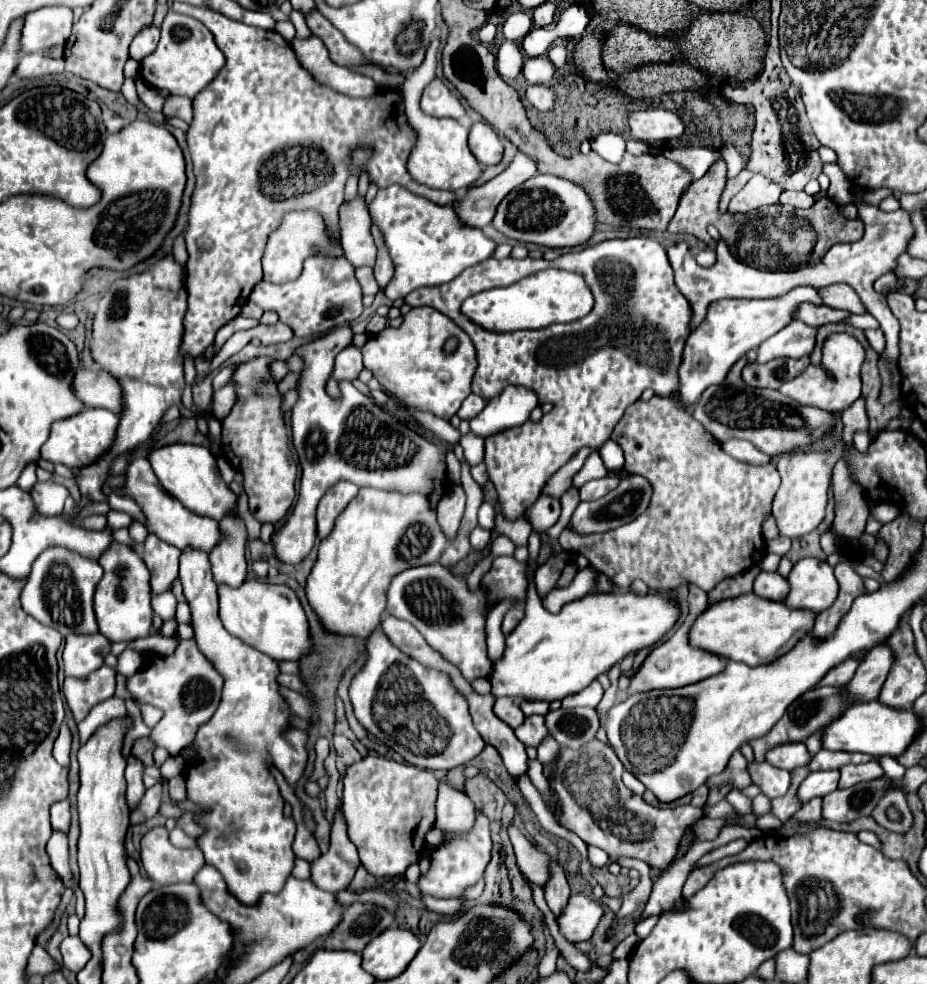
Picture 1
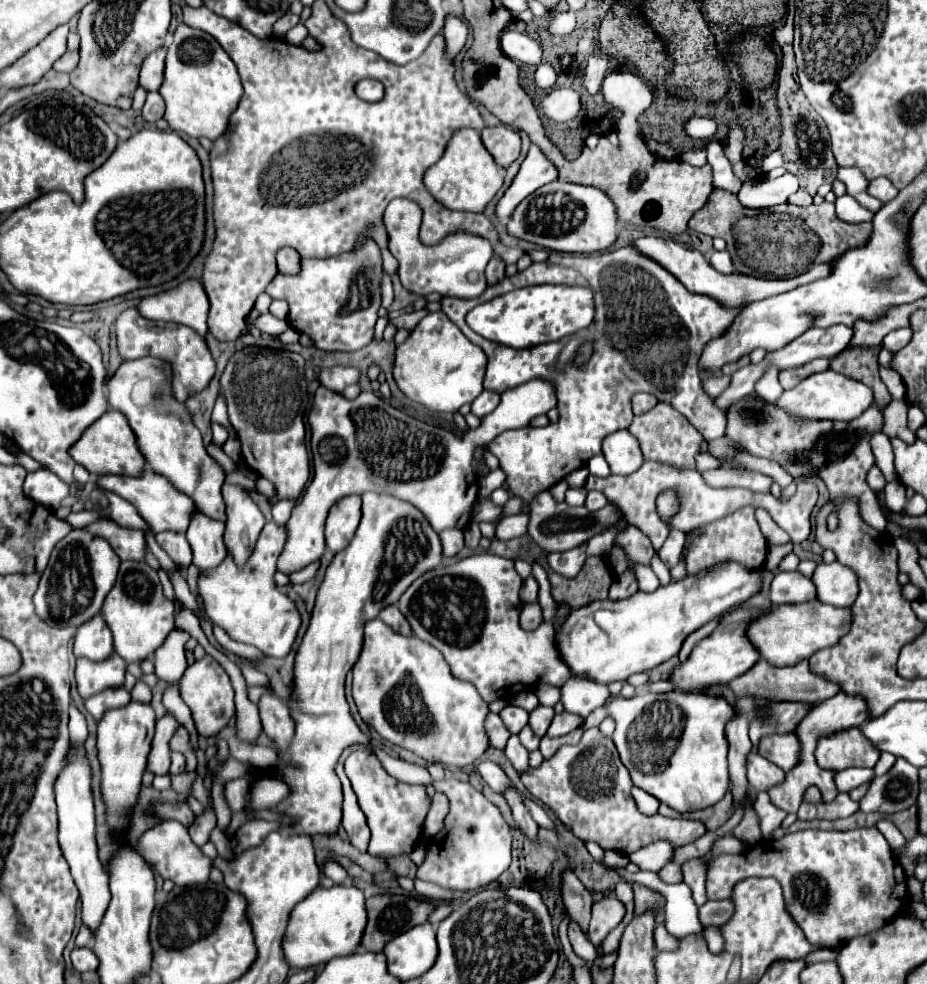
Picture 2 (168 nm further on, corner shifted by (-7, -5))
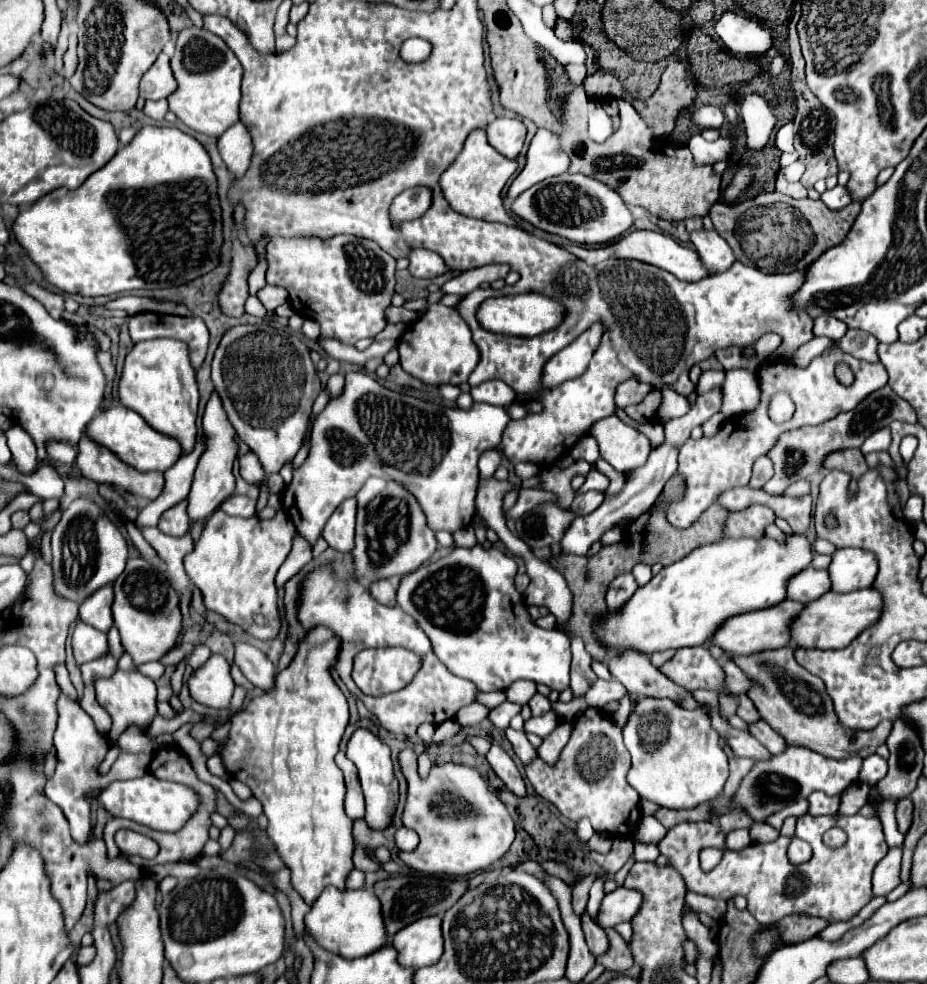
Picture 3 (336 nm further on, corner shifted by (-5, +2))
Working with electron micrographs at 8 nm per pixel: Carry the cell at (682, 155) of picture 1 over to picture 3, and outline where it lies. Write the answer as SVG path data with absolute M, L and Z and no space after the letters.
M789 122L779 129L779 149L781 151L791 151L793 149L794 123Z

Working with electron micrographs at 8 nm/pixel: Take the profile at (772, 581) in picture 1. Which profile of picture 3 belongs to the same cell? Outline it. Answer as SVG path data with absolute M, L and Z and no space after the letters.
M807 567L805 571L797 573L789 585L787 585L787 597L795 599L799 603L811 603L819 599L823 593L831 589L831 579L829 573L823 569L813 569Z

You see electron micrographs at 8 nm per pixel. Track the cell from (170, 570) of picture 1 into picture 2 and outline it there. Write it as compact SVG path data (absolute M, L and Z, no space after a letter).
M159 532L155 534L157 544L171 556L171 560L179 568L187 568L191 564L191 548L185 540L185 534L173 534L173 532Z

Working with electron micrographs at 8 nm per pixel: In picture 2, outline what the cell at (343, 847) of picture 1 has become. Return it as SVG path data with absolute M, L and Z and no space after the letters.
M343 762L337 764L337 776L343 784L343 820L341 826L345 828L349 842L359 850L359 852L367 852L367 842L369 842L369 828L365 822L365 814L361 812L357 798L351 790L349 778L343 772Z

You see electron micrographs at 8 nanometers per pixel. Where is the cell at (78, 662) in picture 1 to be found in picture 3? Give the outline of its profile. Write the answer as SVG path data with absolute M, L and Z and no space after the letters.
M107 583L107 587L101 587L95 591L95 595L89 595L81 607L79 607L79 619L87 625L107 633L113 625L111 615L111 603L113 603L113 583Z

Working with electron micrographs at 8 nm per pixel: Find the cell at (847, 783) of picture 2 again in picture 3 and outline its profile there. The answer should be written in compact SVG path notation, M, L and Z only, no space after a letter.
M869 755L863 759L863 767L861 767L861 781L867 785L875 785L879 779L883 779L883 775L887 775L887 761L881 755Z

